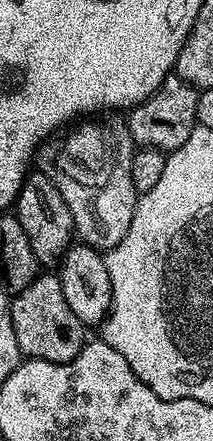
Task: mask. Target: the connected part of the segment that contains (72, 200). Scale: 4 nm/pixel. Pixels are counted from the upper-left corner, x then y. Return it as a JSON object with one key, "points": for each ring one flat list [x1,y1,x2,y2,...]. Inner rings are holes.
{"points":[[113,120,110,124,81,122,66,131,62,140,50,139,37,150,35,164,63,194,67,210,71,210,73,231,82,244,98,250,108,250,123,242,123,234,131,226,139,194,131,182,131,162,135,145,124,123]]}

